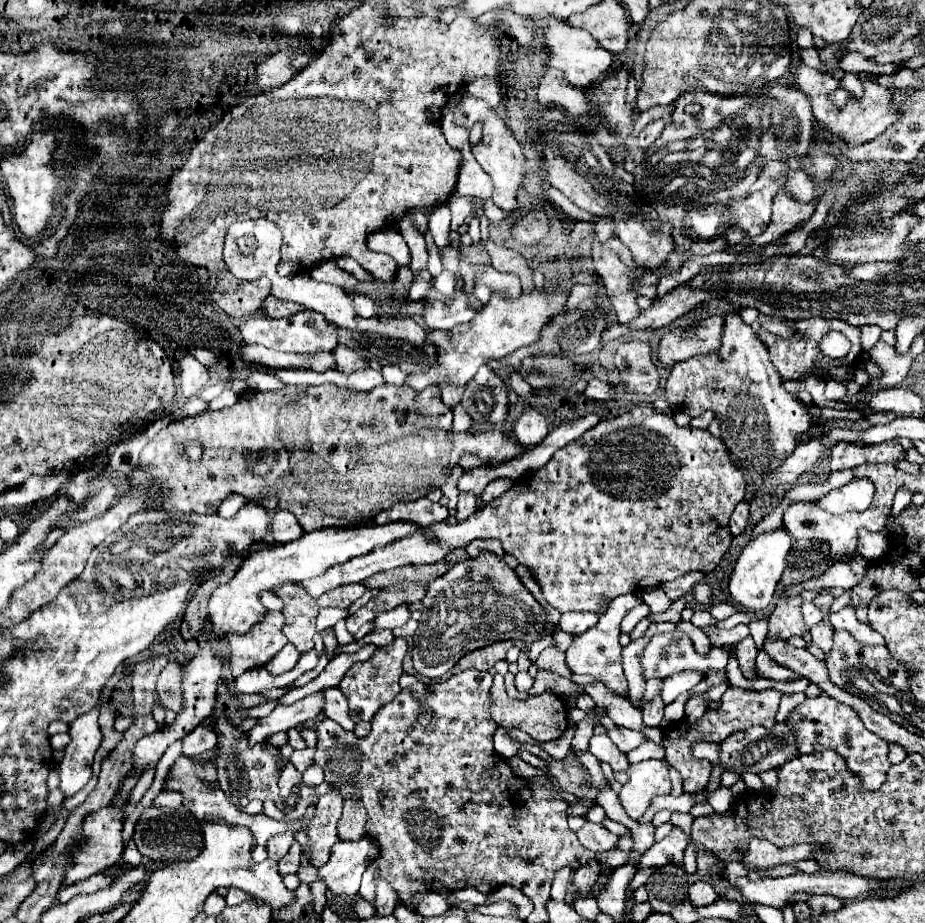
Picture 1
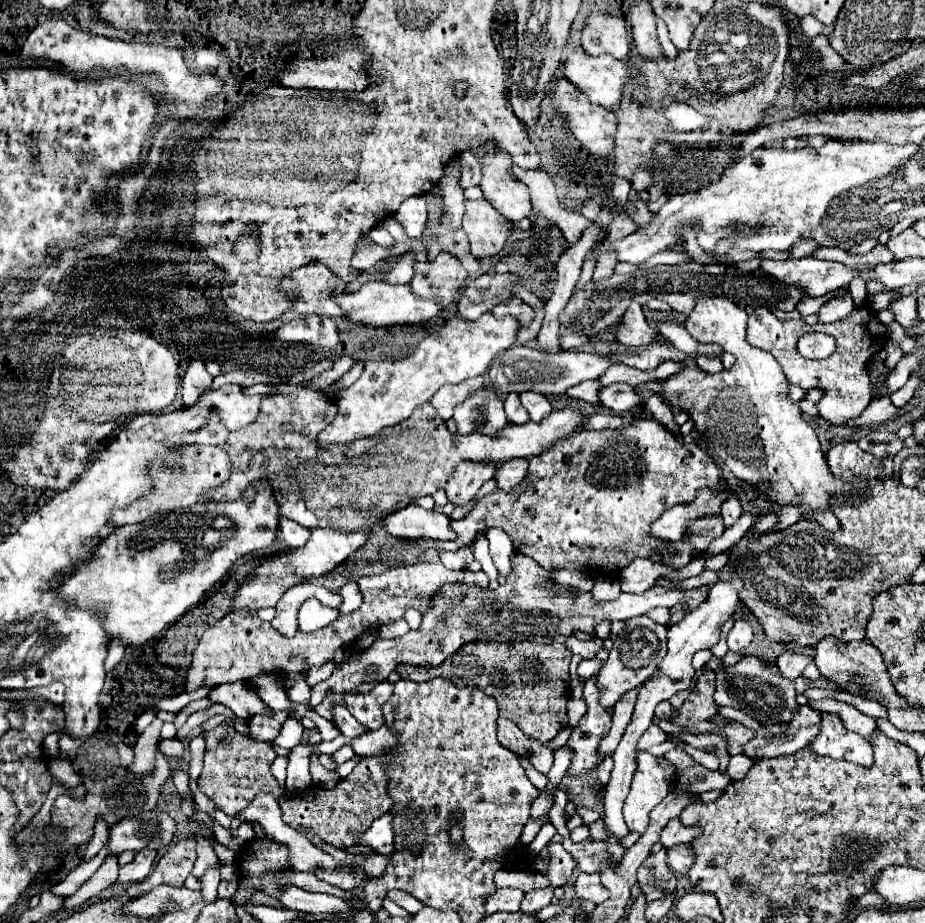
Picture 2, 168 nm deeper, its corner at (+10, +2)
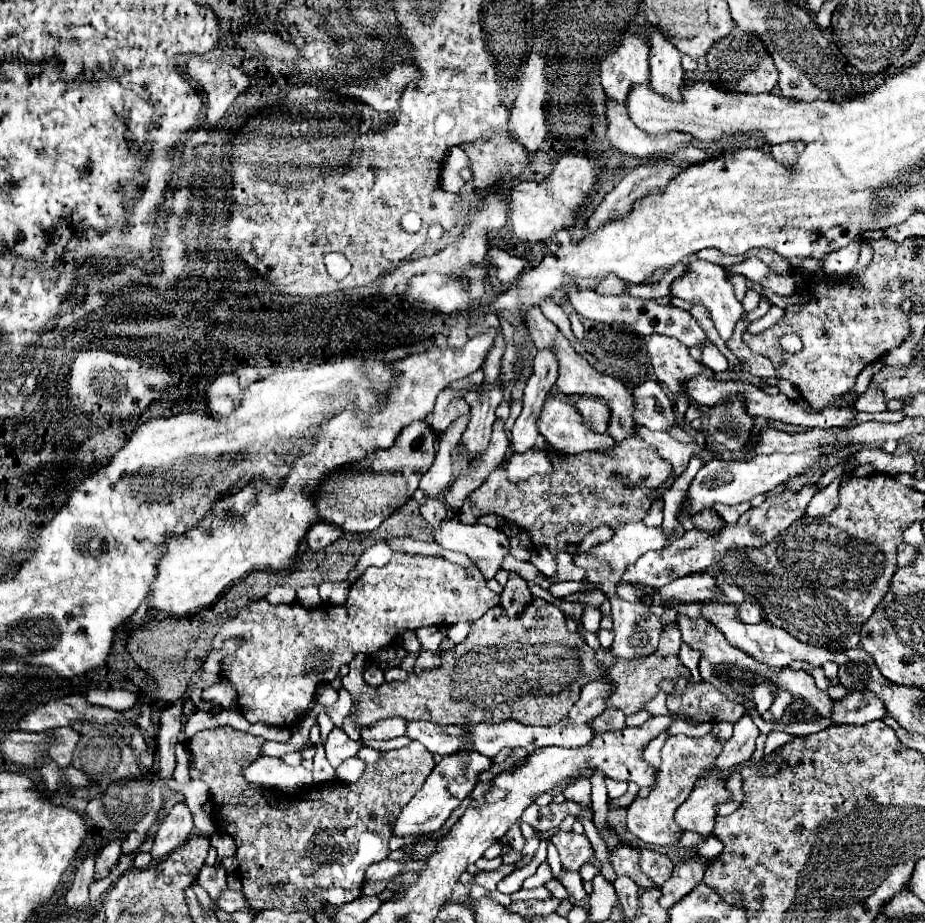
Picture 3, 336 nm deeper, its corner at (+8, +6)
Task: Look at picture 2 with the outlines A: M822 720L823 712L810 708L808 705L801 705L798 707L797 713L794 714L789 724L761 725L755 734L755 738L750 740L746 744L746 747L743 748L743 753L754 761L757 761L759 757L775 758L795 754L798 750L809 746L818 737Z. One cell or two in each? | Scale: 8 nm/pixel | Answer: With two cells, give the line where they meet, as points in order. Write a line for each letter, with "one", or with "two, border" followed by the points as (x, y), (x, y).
A: one

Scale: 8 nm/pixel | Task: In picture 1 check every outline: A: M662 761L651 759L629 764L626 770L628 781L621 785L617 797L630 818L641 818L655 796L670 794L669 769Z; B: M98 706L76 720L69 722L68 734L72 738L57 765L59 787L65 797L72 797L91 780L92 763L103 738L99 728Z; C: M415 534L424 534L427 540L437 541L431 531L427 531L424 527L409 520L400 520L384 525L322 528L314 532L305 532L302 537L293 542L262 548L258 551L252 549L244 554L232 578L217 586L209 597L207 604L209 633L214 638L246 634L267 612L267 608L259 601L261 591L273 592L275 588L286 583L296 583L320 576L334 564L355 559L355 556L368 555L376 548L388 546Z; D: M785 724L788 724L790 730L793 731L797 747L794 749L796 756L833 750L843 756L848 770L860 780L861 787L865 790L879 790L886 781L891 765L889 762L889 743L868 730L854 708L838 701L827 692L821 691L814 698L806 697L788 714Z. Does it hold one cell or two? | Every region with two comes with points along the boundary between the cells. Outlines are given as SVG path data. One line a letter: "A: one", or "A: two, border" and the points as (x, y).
A: one
B: one
C: one
D: one

